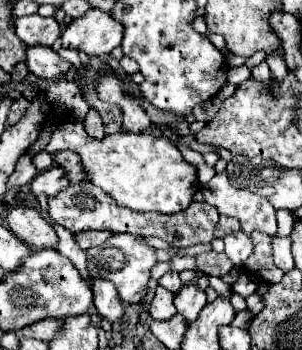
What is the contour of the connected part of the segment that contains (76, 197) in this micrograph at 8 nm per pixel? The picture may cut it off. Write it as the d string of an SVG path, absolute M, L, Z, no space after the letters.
M87 180L65 188L57 198L49 198L49 214L55 222L59 222L71 232L85 232L85 230L131 232L131 234L141 234L141 236L157 236L177 248L211 242L215 238L215 226L219 220L215 206L207 202L191 202L187 210L177 212L173 216L157 214L157 212L135 212L123 206L117 206L111 196L107 196L103 190L99 190Z

